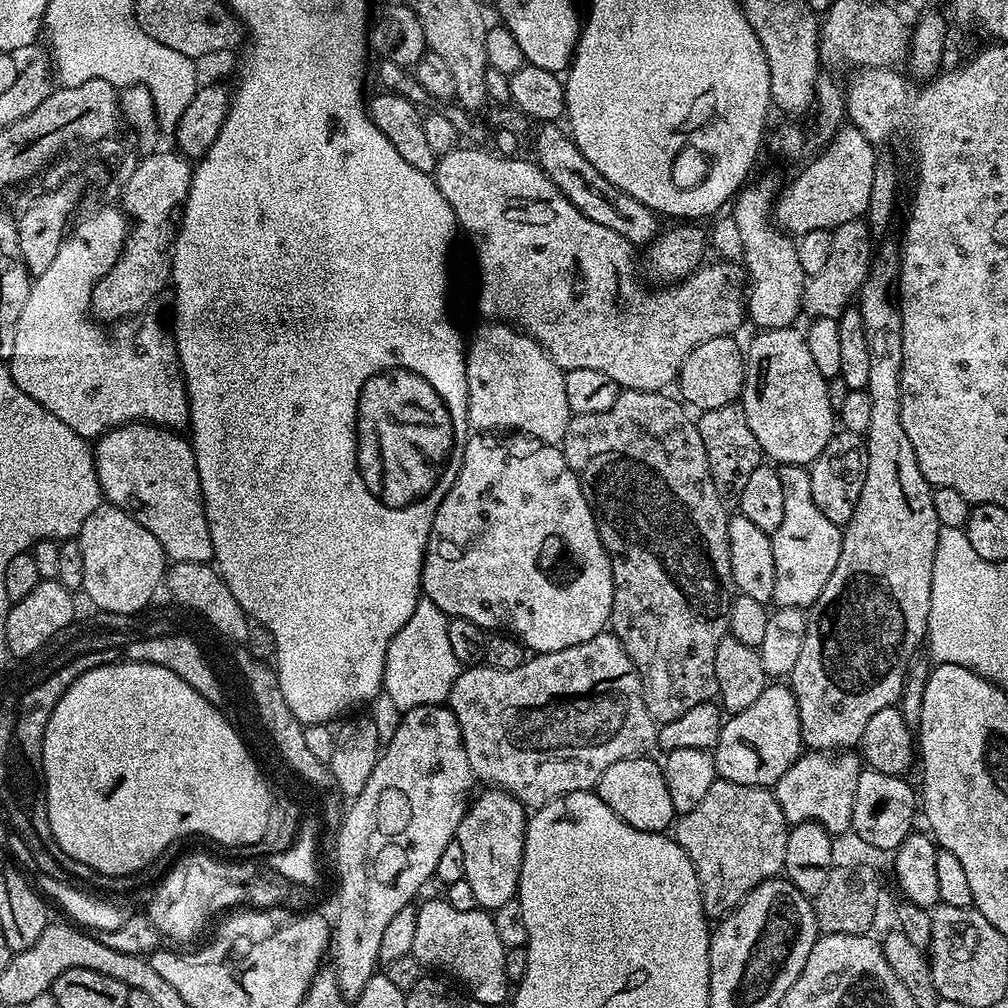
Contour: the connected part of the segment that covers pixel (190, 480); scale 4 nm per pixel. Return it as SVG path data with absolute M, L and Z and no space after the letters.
M147 422L110 428L94 444L96 473L103 499L146 526L169 561L207 564L214 557L214 542L204 513L196 455L191 443L180 435Z

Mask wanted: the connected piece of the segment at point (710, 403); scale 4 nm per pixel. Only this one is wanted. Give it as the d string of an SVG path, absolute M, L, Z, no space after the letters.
M735 335L710 338L710 342L702 342L690 350L686 362L682 362L678 377L679 395L685 405L705 412L739 401L740 394L744 391L746 352L736 339Z

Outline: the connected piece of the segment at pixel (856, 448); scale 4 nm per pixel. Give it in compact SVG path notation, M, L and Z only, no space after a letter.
M843 430L833 434L830 442L826 442L826 450L822 450L822 454L818 454L818 458L812 461L808 468L808 473L810 474L810 494L814 494L814 506L818 506L818 510L822 510L822 514L826 514L826 518L830 518L830 522L841 526L850 522L850 518L854 514L854 506L858 506L858 494L862 494L862 486L866 482L867 461L867 439L864 436Z

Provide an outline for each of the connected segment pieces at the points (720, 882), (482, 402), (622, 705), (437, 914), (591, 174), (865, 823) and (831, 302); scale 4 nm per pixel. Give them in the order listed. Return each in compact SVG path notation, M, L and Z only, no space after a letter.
M719 778L694 810L675 821L674 839L694 866L705 916L727 916L763 880L783 873L789 827L771 787L742 786Z
M484 322L476 332L472 344L467 345L468 361L468 426L480 434L496 434L499 428L513 428L516 432L525 432L533 436L536 442L544 446L563 445L566 438L566 426L573 414L566 402L566 382L564 372L541 344L519 328L507 322Z
M608 630L599 632L594 638L590 638L590 642L582 642L578 646L570 646L566 650L529 655L524 664L514 666L514 670L498 670L487 666L465 667L454 682L446 704L452 710L458 726L461 728L461 737L464 740L466 757L469 758L473 777L479 783L481 780L484 786L491 786L499 788L502 792L508 792L515 800L520 801L521 804L532 810L541 808L543 804L548 804L551 800L558 799L559 796L595 789L597 782L602 778L602 774L607 768L614 766L614 762L622 762L626 758L651 753L651 748L655 749L658 744L658 725L656 721L650 718L650 714L646 710L638 670L634 666L634 662L630 662L630 654L626 654L622 642L618 642L618 638Z
M447 899L428 900L416 908L417 921L411 955L425 969L437 968L449 972L465 984L473 1000L486 1006L500 1004L509 999L510 983L507 980L505 946L495 930L493 917L479 907L474 910L454 910Z
M544 122L537 127L540 128L536 132L536 152L540 155L540 169L552 179L558 190L562 190L562 194L574 207L582 210L586 218L590 218L590 222L598 222L598 226L610 226L614 234L622 234L622 238L626 238L634 246L650 244L661 231L661 217L653 212L650 206L618 190L618 186L614 186L602 174L598 174L592 163L580 153L576 141L563 127L560 129L560 126L556 122Z
M865 767L858 778L857 794L854 797L851 829L862 841L868 842L881 853L891 853L899 848L905 838L914 831L912 824L918 820L918 792L907 784L904 776L882 774Z
M863 219L842 222L842 226L831 229L832 237L830 238L830 254L826 258L822 270L818 274L807 277L807 284L804 288L803 311L809 312L809 317L815 318L838 318L845 310L859 297L860 288L866 282L868 271L874 259L874 237L871 230L868 229L867 223Z

